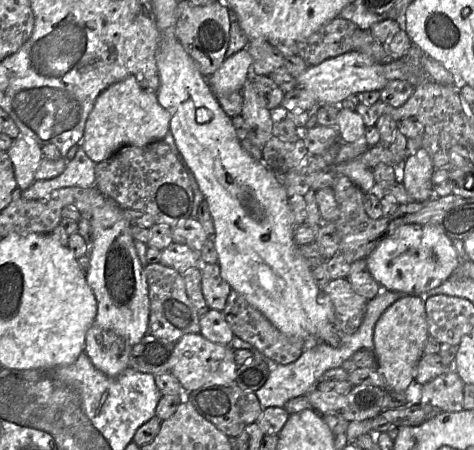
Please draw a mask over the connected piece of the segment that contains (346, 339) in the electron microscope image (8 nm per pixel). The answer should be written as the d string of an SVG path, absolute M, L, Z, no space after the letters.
M382 290L375 298L369 300L358 330L351 335L343 335L342 344L338 348L334 348L327 343L318 343L313 348L305 349L296 361L287 365L281 365L271 359L265 358L265 363L269 369L269 376L265 384L254 392L262 408L284 407L290 399L306 395L316 386L324 372L333 368L342 367L342 364L346 360L351 359L356 351L360 349L373 351L373 334L377 321L392 303L404 296L406 296L406 294L401 292Z

